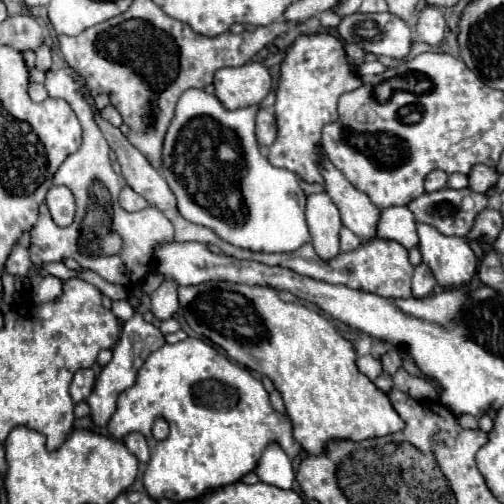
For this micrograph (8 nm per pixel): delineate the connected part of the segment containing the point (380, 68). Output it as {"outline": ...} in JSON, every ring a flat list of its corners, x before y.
{"outline":[[368,61,368,63,362,63,360,67,358,67,358,73,362,75,362,77,366,77,366,75,376,75,376,73,384,73,388,67,384,65,384,63,380,63,380,61]]}

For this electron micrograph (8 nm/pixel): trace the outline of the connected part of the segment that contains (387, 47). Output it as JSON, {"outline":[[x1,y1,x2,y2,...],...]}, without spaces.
{"outline":[[354,13,338,25,344,43,354,43,376,57,404,59,412,47,412,29,392,13]]}

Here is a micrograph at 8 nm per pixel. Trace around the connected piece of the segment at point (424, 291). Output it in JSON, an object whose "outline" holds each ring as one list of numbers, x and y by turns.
{"outline":[[420,263,416,269,414,269,414,279,412,279,412,295,414,297,428,297,436,287,436,279,432,275,432,271]]}

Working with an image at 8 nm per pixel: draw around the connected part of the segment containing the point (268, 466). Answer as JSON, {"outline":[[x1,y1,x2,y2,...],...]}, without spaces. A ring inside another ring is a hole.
{"outline":[[270,445,262,453,262,459,256,467,256,475,260,481,280,489,290,489,294,483,292,461,286,457,286,453,278,445]]}

